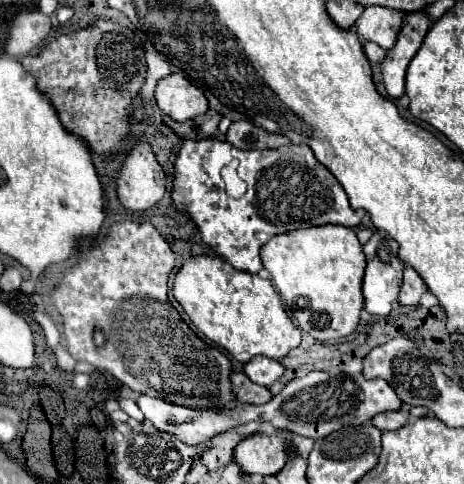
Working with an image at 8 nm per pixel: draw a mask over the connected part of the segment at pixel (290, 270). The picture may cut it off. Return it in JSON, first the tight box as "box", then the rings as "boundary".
{"box":[261,225,365,341],"boundary":[[[323,225],[275,235],[263,245],[261,261],[271,273],[271,281],[293,319],[311,337],[317,341],[331,341],[357,329],[363,309],[361,279],[365,273],[365,255],[353,229]]]}

